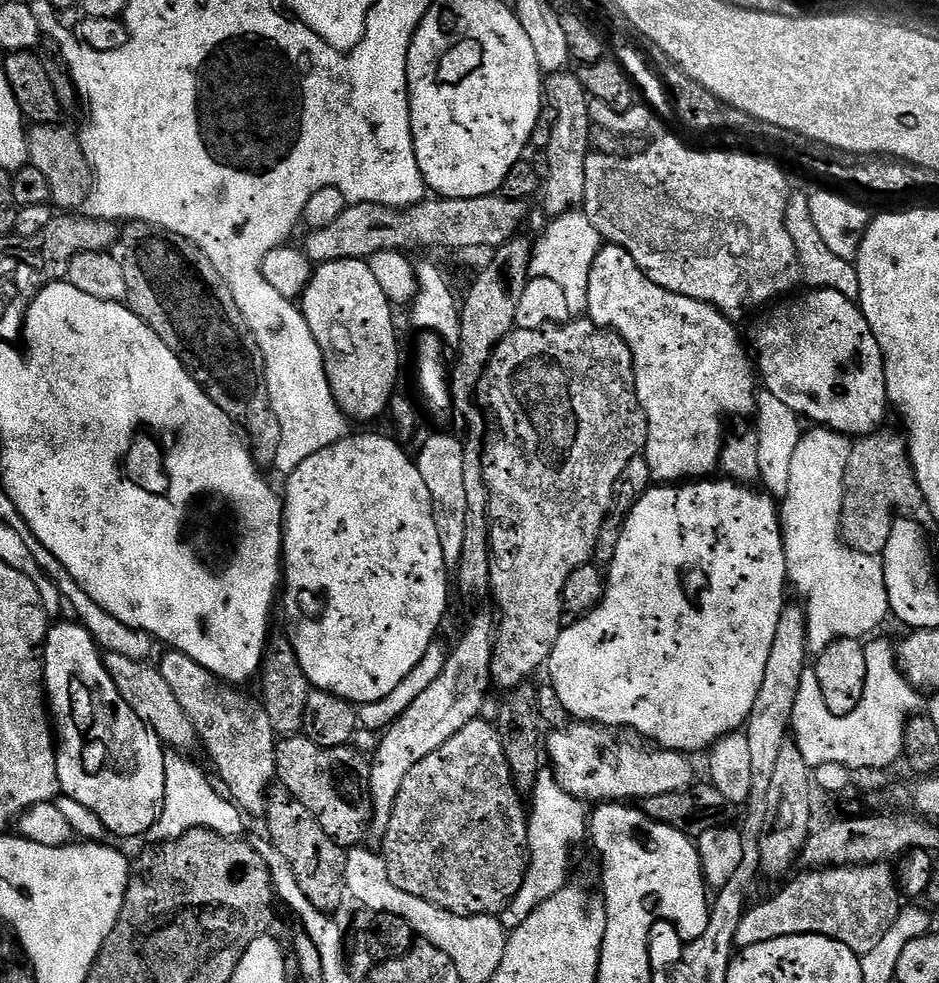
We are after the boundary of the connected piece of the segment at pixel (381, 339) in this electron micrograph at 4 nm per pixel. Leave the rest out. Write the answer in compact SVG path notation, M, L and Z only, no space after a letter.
M335 260L321 264L313 271L310 282L299 297L298 307L322 350L326 378L336 404L349 421L376 420L388 412L390 398L397 391L396 374L400 370L400 344L396 341L396 320L392 317L394 306L386 298L382 286L374 278L367 260Z

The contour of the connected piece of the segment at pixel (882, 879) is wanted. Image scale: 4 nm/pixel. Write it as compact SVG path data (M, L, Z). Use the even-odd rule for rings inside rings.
M887 863L859 864L849 868L818 868L801 873L801 876L794 877L777 896L772 896L761 904L753 903L745 911L742 922L738 922L737 949L758 946L758 942L770 942L774 938L787 936L825 936L842 942L842 946L850 946L850 950L862 957L877 946L902 907L902 893L896 883L896 873Z

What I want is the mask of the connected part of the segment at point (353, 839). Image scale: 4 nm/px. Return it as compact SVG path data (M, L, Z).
M285 736L276 745L276 780L330 834L335 844L356 846L370 832L372 791L368 770L370 764L363 751L352 746L323 748L307 736Z

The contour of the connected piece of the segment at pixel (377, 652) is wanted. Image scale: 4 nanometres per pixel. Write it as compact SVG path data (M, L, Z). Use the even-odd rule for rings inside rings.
M368 432L365 436L349 434L343 440L310 454L298 470L287 473L288 485L282 491L282 604L284 616L288 619L286 635L298 654L298 662L306 674L309 685L317 692L329 692L347 700L353 706L363 706L386 698L390 690L402 683L402 678L422 662L426 650L437 639L436 631L448 612L448 588L450 592L450 565L444 560L442 542L438 542L438 526L434 526L434 510L430 490L418 474L418 466L411 455L407 456L391 435L375 436Z

